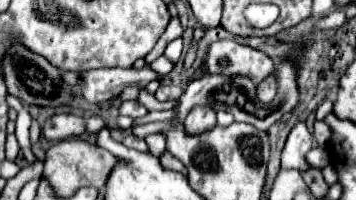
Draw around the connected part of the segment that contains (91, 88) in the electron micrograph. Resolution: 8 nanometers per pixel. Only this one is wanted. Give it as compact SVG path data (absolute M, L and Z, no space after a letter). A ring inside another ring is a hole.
M144 66L140 70L100 68L100 70L90 70L82 74L82 88L84 88L82 92L88 102L104 102L118 96L128 86L144 88L152 80L162 80L162 76L150 66Z

